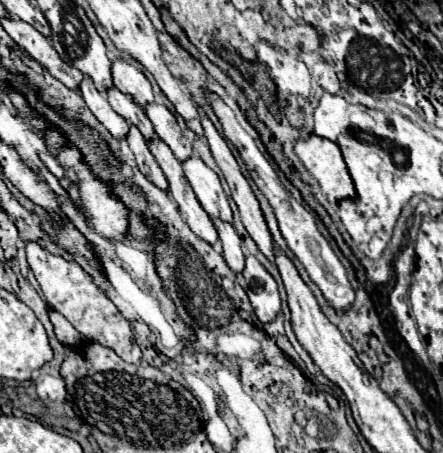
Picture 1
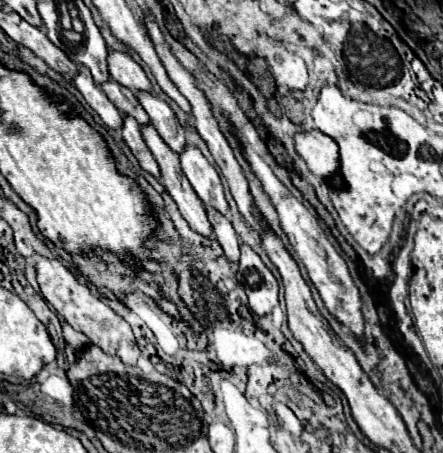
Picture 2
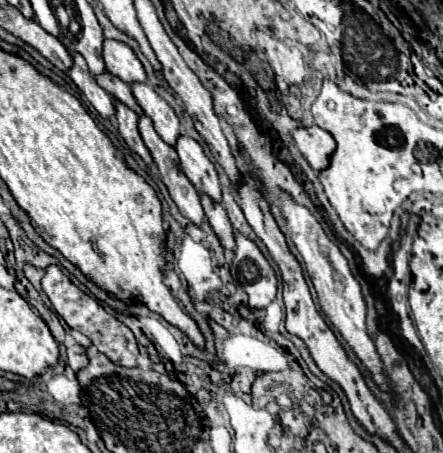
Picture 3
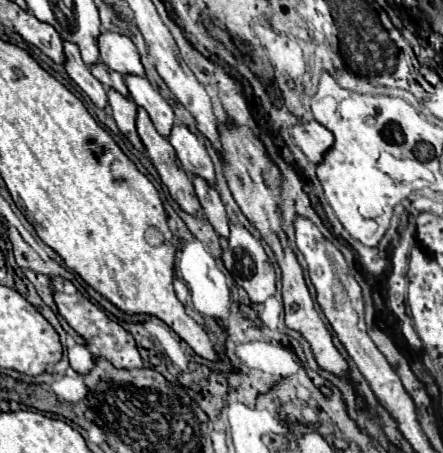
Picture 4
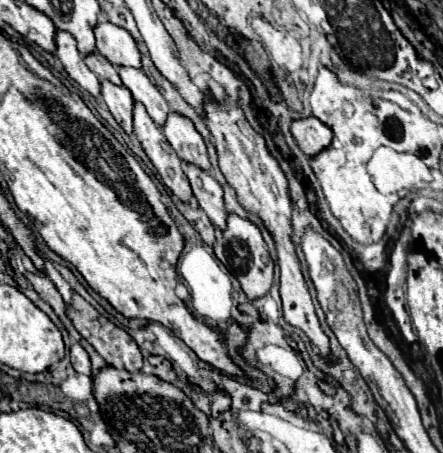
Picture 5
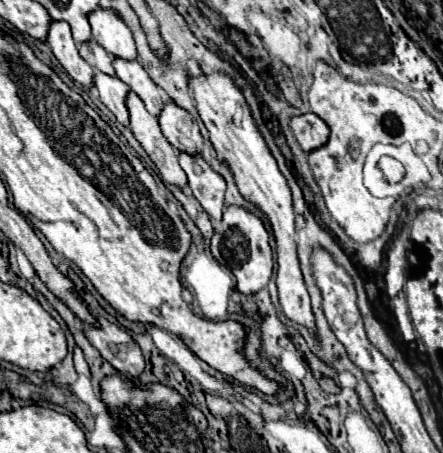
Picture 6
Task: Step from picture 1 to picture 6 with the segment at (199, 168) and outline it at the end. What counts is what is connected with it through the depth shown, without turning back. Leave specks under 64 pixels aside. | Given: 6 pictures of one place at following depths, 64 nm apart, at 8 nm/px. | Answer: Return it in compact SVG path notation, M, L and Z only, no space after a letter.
M170 102L164 106L158 120L162 134L178 152L188 152L190 156L202 154L202 146L204 146L202 134L198 130L198 124L186 110Z

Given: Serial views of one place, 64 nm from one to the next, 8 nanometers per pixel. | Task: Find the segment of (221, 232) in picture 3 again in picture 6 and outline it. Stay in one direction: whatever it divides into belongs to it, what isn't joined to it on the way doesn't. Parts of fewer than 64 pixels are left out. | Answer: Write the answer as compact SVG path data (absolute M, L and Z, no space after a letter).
M180 152L180 166L188 176L188 184L196 200L202 204L202 208L208 212L212 220L220 222L224 210L224 192L226 192L224 178L216 174L204 158L200 156L194 158L186 152Z

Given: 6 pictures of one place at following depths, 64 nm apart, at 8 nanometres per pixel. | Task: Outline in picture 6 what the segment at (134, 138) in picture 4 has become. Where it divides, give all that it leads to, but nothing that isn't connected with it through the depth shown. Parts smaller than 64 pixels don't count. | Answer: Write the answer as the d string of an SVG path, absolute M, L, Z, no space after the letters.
M96 72L94 86L100 92L100 100L108 106L108 110L116 116L116 120L128 126L128 108L126 108L126 96L130 92L128 84L124 84L120 78L112 78L102 72Z

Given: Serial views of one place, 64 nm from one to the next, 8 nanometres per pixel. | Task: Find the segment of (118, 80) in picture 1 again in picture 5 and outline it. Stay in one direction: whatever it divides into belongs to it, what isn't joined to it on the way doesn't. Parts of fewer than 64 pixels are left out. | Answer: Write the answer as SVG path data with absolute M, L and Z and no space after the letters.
M98 22L94 28L96 34L96 50L112 64L112 66L132 66L142 68L140 64L140 52L124 28L118 28L110 22Z

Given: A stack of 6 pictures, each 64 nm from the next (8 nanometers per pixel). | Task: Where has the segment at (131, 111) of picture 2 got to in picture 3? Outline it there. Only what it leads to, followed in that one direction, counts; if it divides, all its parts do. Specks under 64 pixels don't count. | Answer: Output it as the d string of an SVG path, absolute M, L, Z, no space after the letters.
M104 72L104 74L100 74L100 76L96 76L96 82L112 96L112 98L116 98L118 102L122 102L122 104L126 104L130 110L134 110L138 116L142 116L144 112L142 112L142 108L136 104L136 98L132 96L132 90L130 90L130 86L128 84L124 84L120 78L116 78L116 76L112 76L110 72Z

